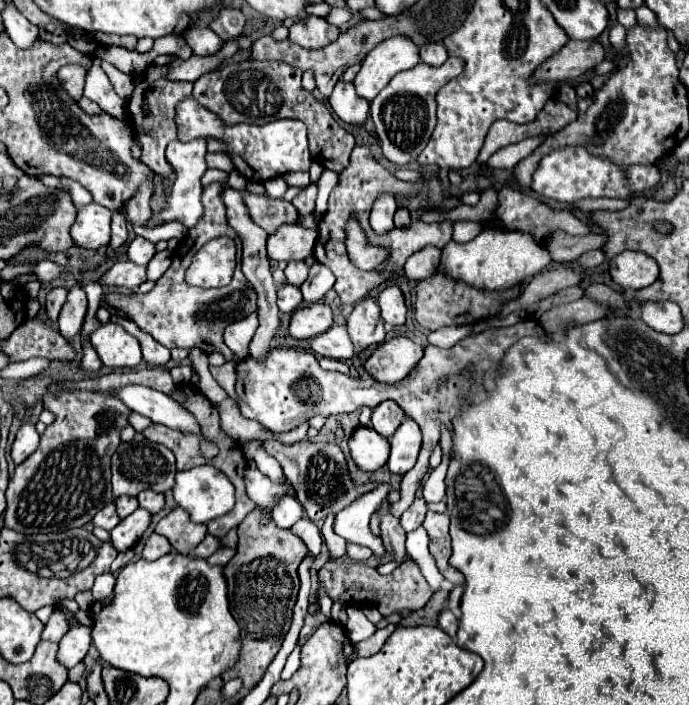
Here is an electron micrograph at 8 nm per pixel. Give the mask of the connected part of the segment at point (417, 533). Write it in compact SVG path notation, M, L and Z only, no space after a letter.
M422 526L412 530L412 532L408 532L406 550L408 550L410 558L420 566L420 570L422 570L424 578L428 580L428 584L434 590L438 590L438 586L444 580L444 576L438 572L438 568L434 564L434 558L432 558L430 550L428 550L428 534L426 534L426 530Z

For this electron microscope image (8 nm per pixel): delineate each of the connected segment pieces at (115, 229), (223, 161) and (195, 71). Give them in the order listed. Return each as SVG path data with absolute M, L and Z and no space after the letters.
M114 212L112 216L112 240L110 240L110 246L112 248L120 248L124 242L128 240L128 222L122 214Z
M222 152L206 154L206 162L208 162L208 168L230 168L230 158L226 158L226 154Z
M228 42L218 54L214 56L208 56L208 58L202 58L202 56L192 56L188 60L184 58L178 58L178 56L172 56L170 62L166 66L170 66L168 74L170 80L188 80L188 82L196 82L202 74L218 68L224 60L228 60L230 56L234 56L236 52L240 50L238 42Z

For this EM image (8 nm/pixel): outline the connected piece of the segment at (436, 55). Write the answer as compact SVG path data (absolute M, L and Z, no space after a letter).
M424 44L420 48L420 58L428 66L442 66L448 60L448 54L442 44Z

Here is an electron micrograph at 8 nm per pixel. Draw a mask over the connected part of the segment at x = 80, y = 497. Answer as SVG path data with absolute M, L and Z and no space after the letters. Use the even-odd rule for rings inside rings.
M144 366L138 370L112 372L94 380L64 382L64 392L56 398L46 398L44 408L50 410L56 420L40 436L38 450L16 466L16 474L10 478L4 526L22 534L70 530L86 526L94 514L112 500L110 458L120 444L120 430L128 424L130 410L112 396L110 390L126 384L150 386L164 394L170 394L176 388L168 368ZM68 388L76 390L68 392Z

